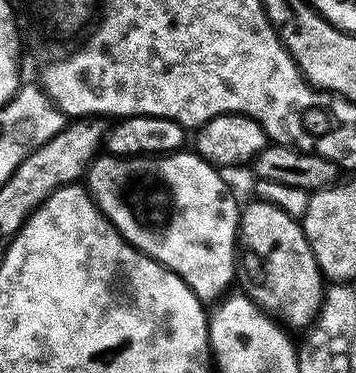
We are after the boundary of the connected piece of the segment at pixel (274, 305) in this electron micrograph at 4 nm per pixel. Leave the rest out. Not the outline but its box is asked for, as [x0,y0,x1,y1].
[236,200,326,331]

